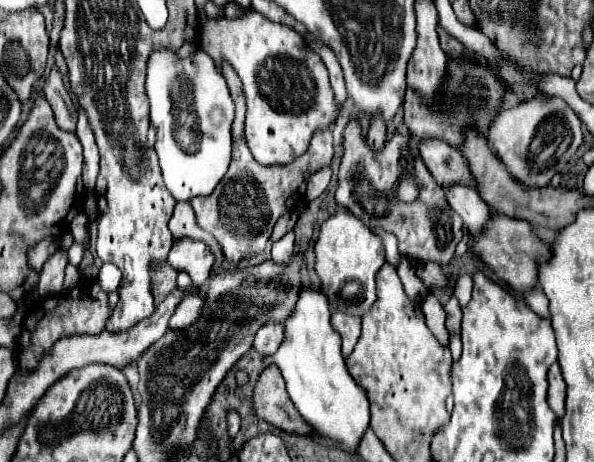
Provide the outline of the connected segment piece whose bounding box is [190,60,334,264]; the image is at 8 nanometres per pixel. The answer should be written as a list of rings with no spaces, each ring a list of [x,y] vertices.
[[[220,62],[220,72],[226,76],[228,88],[234,96],[236,118],[232,124],[232,140],[234,152],[232,162],[228,166],[226,176],[208,196],[196,196],[190,200],[198,226],[214,234],[228,262],[238,264],[244,258],[262,254],[270,236],[270,228],[276,224],[278,216],[288,212],[292,206],[298,206],[304,200],[304,190],[310,174],[320,170],[322,166],[330,166],[334,148],[332,148],[332,130],[322,130],[314,134],[310,148],[304,156],[294,160],[294,164],[272,164],[264,166],[252,158],[252,152],[244,140],[244,118],[246,118],[246,98],[242,90],[242,82],[234,68],[228,62]]]

